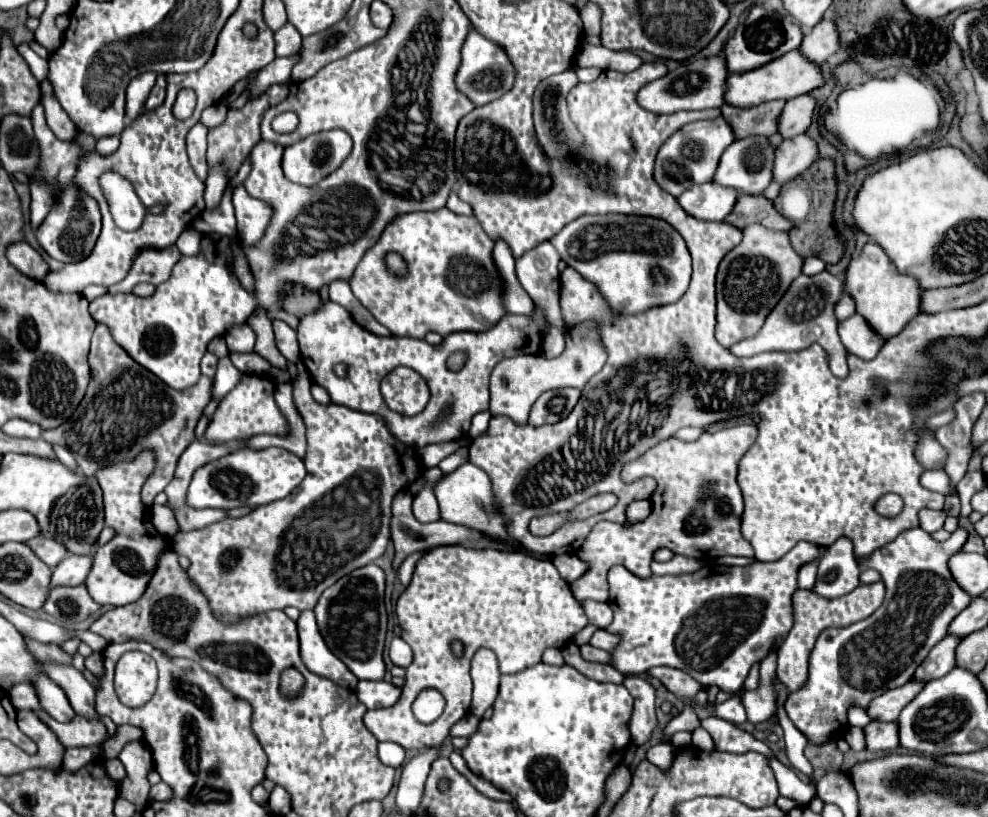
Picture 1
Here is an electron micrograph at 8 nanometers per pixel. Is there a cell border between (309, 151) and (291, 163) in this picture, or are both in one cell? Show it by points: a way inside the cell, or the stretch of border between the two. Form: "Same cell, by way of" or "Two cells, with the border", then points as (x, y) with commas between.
Same cell, by way of (301, 145)

